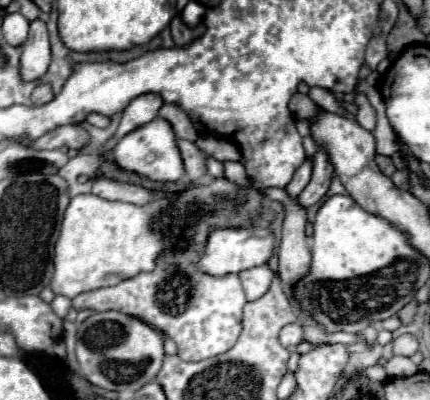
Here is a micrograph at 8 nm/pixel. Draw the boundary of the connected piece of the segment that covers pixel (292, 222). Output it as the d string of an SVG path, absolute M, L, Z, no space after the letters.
M265 188L269 198L277 200L285 208L285 222L283 222L283 238L279 244L279 276L283 282L285 294L289 294L289 282L297 282L305 270L309 270L309 248L305 236L307 224L307 210L299 200L283 188Z

